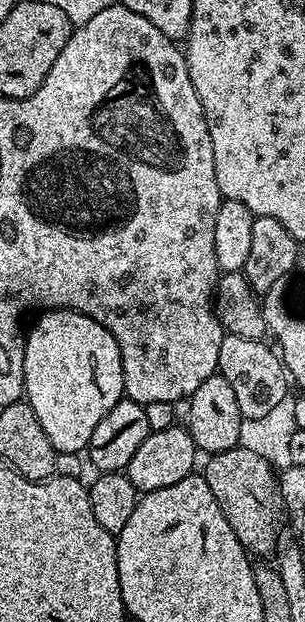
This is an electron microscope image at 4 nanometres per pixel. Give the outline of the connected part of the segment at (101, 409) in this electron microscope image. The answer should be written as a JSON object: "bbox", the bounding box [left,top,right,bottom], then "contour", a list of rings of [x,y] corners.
{"bbox":[24,309,124,454],"contour":[[[50,309],[33,321],[24,338],[24,397],[57,454],[83,454],[94,427],[124,397],[118,343],[102,323],[73,309]]]}

